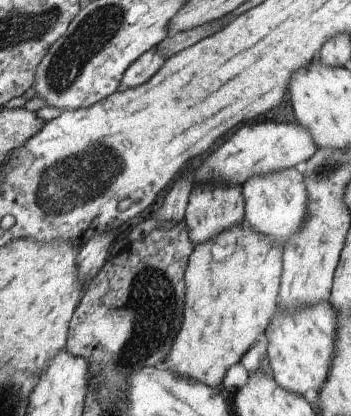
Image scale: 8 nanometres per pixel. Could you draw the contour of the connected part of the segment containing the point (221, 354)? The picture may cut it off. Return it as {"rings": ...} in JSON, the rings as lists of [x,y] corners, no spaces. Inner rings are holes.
{"rings":[[[246,220],[194,245],[186,273],[183,326],[163,362],[165,368],[212,387],[222,388],[227,370],[266,332],[278,308],[282,244],[257,232]]]}

